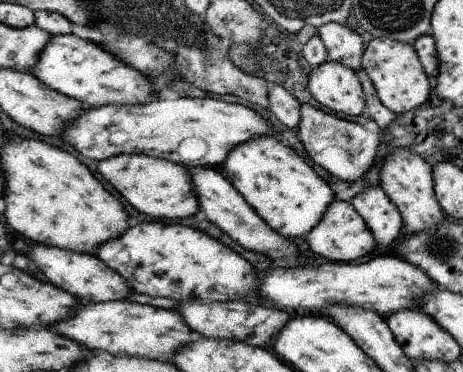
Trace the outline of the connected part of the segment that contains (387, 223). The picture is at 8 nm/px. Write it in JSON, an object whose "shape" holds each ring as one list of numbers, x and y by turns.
{"shape":[[380,186,367,187,350,203,367,225,380,251,391,251,392,243,404,232,404,222,397,207]]}

